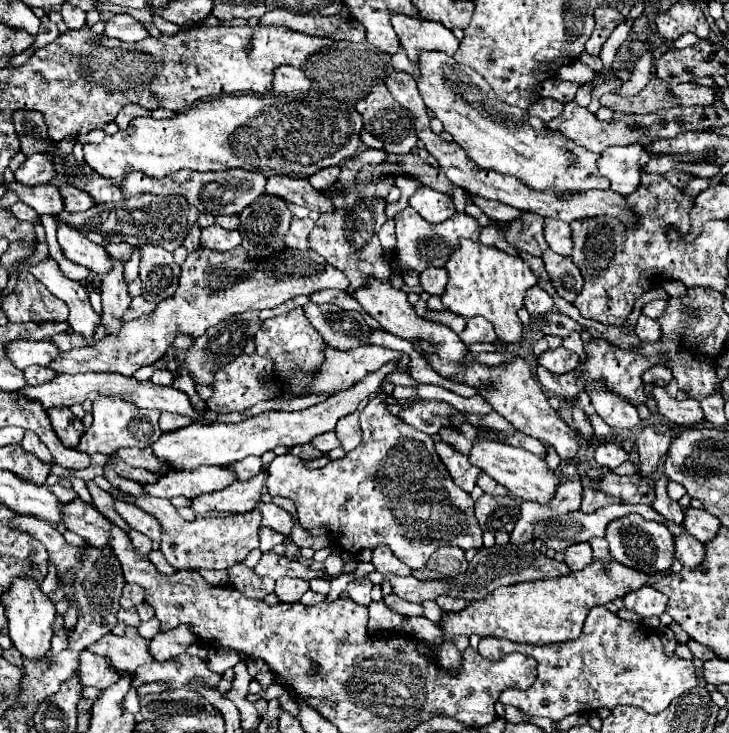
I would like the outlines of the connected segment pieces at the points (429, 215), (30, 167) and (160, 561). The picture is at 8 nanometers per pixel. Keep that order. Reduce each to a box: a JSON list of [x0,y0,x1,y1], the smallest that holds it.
[[408,185,456,223],[14,153,58,185],[148,551,176,575]]

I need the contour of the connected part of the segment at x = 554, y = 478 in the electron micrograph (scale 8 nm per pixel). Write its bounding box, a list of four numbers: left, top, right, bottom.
[468,439,560,503]

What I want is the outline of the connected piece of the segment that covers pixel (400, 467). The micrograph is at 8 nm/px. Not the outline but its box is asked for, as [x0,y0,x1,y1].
[266,397,482,569]

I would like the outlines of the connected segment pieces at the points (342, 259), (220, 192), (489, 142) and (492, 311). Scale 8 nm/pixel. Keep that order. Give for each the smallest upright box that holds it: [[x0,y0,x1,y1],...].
[[310,167,392,291],[120,168,267,215],[416,51,610,191],[442,239,538,345]]

